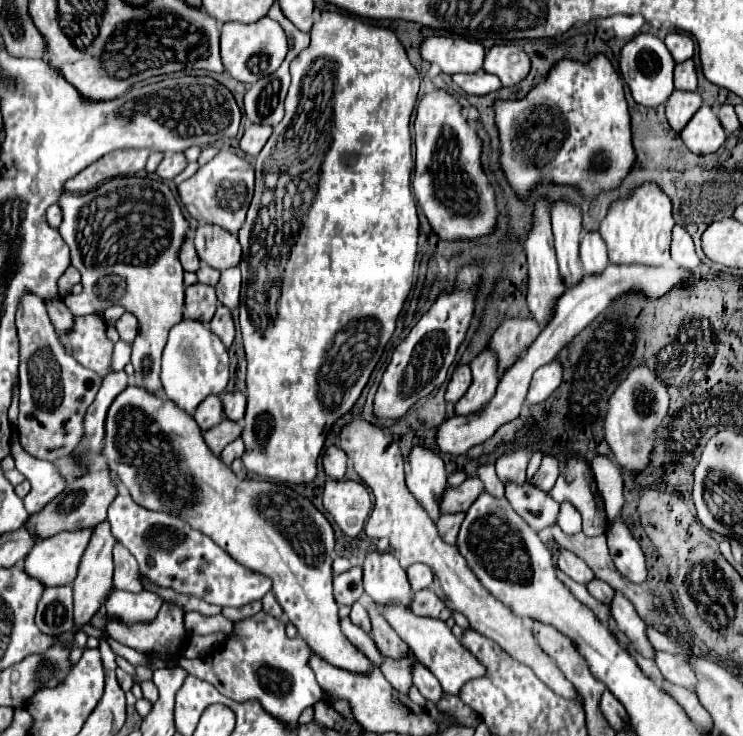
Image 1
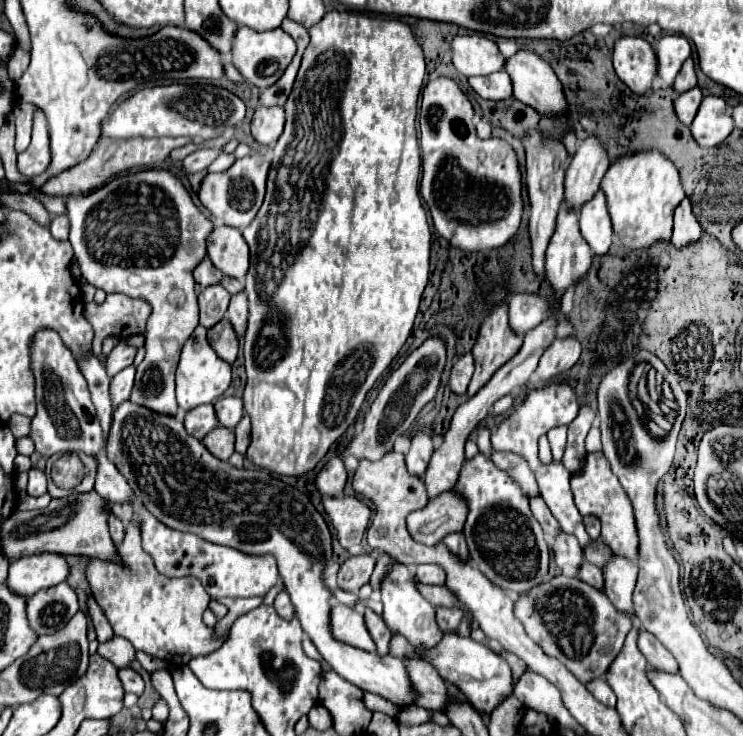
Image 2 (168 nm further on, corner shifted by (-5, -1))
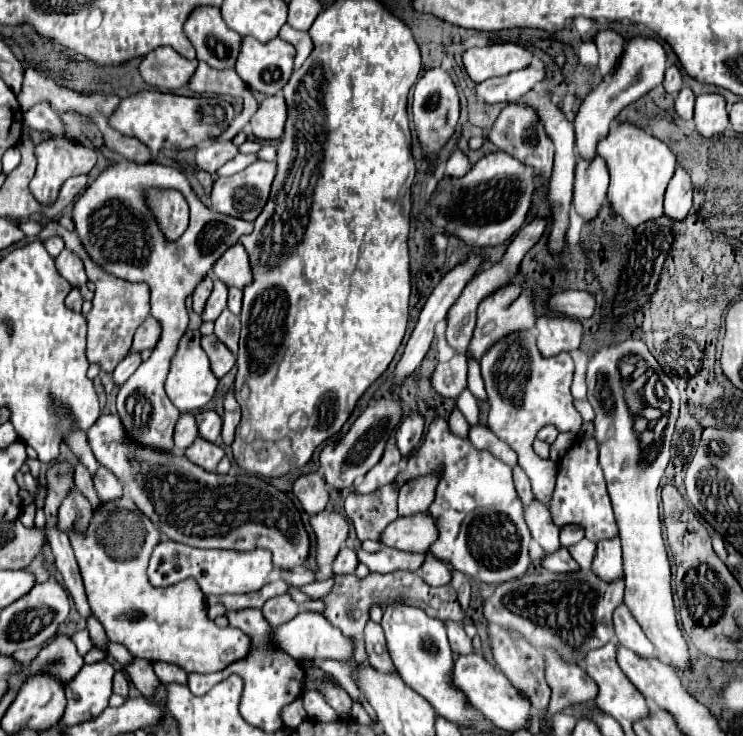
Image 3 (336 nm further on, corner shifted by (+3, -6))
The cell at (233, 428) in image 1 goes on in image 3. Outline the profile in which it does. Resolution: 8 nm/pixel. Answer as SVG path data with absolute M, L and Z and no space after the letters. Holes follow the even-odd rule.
M196 438L192 446L188 446L184 450L184 456L194 462L196 466L204 468L206 472L214 472L220 458L224 456L224 450L218 446L218 444L212 444L208 440L202 440L202 438Z

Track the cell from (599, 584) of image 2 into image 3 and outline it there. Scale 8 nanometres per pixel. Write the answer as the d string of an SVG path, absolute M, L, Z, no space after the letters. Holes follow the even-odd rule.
M558 548L556 552L552 554L544 554L542 556L542 566L550 572L574 572L578 570L578 564L574 562L574 558L570 556L570 552L566 548Z

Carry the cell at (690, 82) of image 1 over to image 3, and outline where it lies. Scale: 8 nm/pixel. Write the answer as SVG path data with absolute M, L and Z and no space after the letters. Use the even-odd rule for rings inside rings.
M668 66L666 68L666 76L664 76L664 88L668 94L676 94L682 90L682 74L676 66Z

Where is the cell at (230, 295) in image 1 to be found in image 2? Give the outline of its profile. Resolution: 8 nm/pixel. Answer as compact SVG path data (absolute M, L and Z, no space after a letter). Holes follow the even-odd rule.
M244 291L232 295L230 305L228 305L228 319L230 319L232 327L234 327L234 331L238 335L242 335L244 329L246 329L246 319L248 319L248 301L246 301Z

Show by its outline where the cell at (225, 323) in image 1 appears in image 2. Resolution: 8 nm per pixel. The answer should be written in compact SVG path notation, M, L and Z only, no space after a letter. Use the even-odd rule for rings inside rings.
M226 317L220 323L216 323L212 329L208 329L208 339L222 359L234 363L238 355L238 335L234 333L234 327L228 323Z

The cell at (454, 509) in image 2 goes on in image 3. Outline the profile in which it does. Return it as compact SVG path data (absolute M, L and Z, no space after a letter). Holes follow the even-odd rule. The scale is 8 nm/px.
M414 514L408 518L396 518L380 534L380 544L406 552L428 552L436 540L434 522L426 514Z

